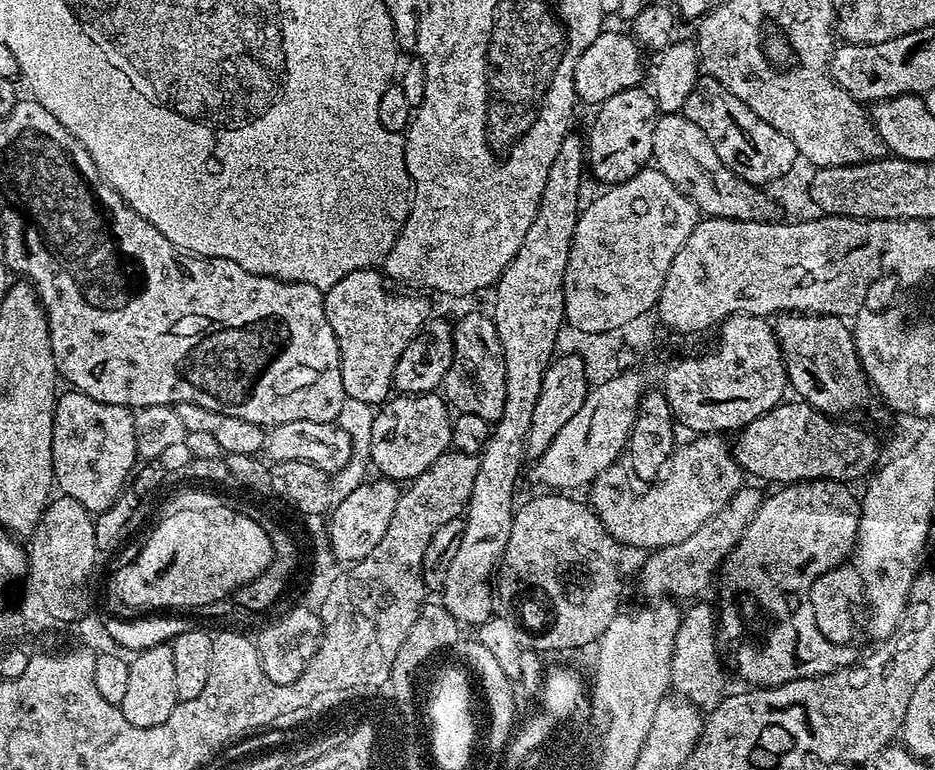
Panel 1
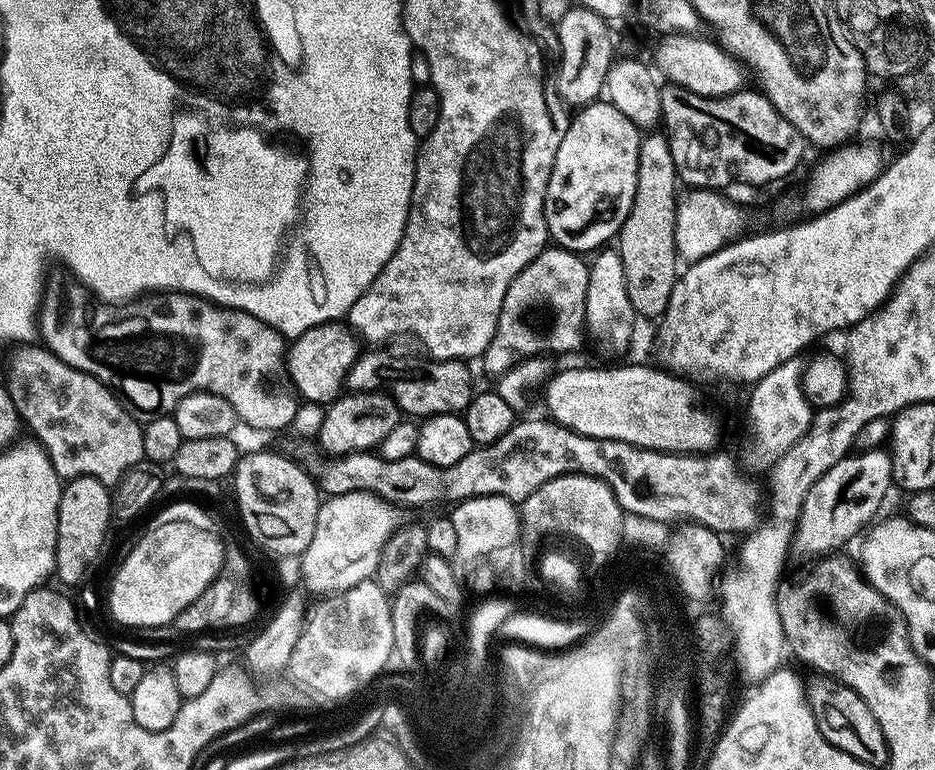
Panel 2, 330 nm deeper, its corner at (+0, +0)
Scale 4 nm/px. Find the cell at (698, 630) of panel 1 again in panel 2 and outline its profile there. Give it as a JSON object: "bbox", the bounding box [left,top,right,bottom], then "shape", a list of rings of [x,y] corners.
{"bbox":[791,450,893,558],"shape":[[[884,450],[849,454],[830,466],[830,470],[810,486],[802,502],[800,521],[792,536],[791,555],[823,558],[839,553],[843,544],[850,543],[856,535],[859,537],[877,519],[876,511],[883,506],[888,487],[891,489],[893,484],[892,458]]]}

